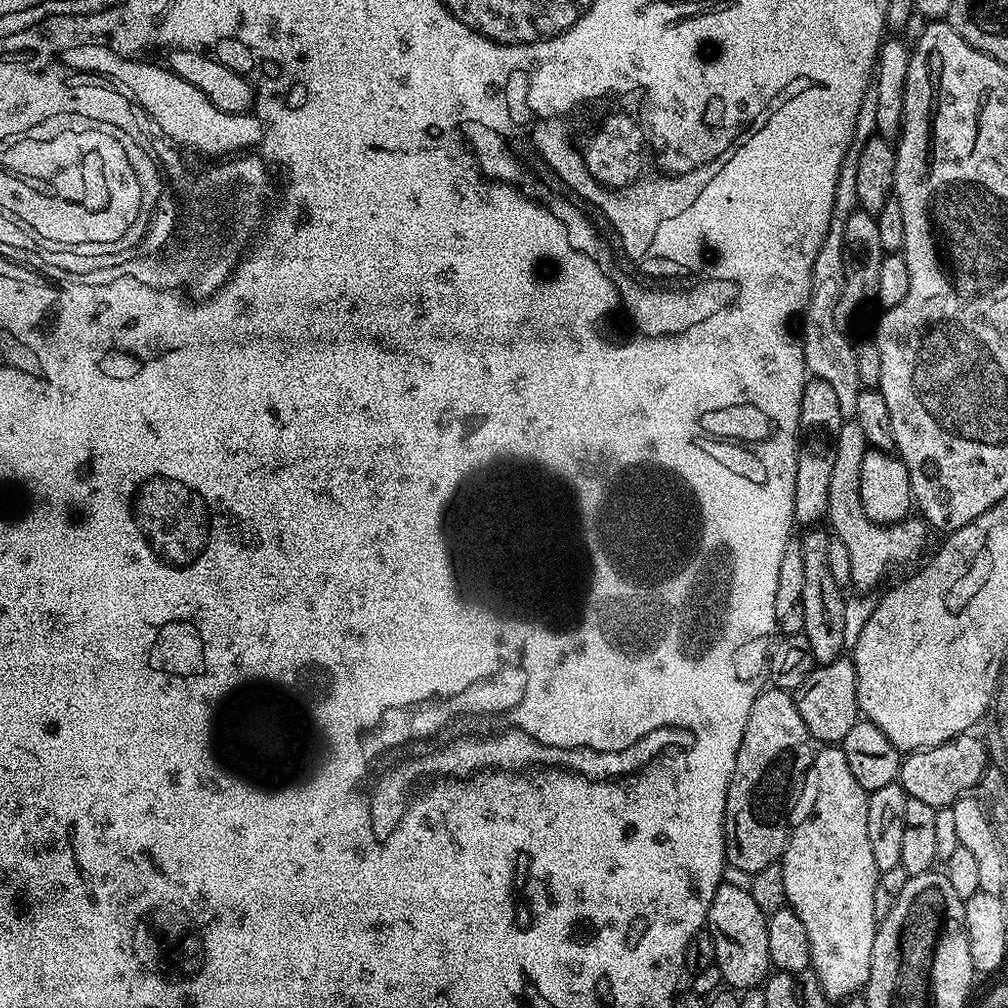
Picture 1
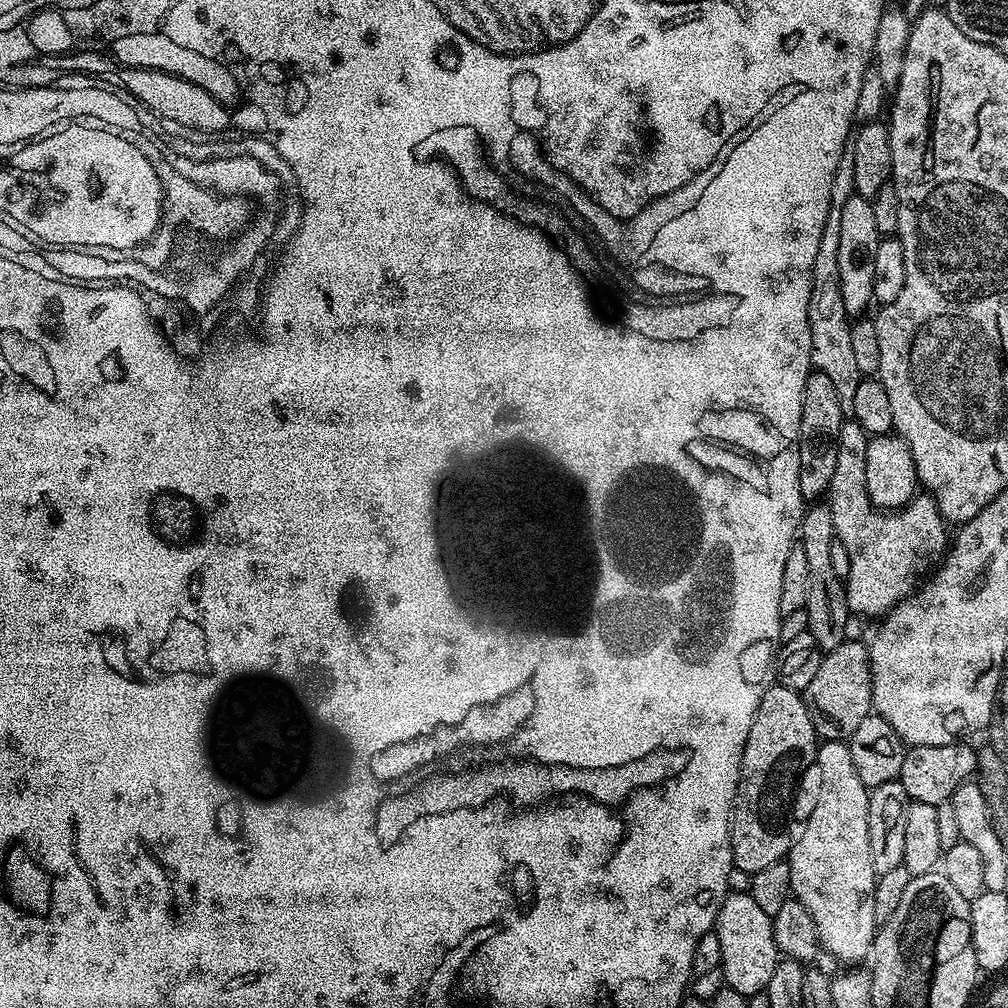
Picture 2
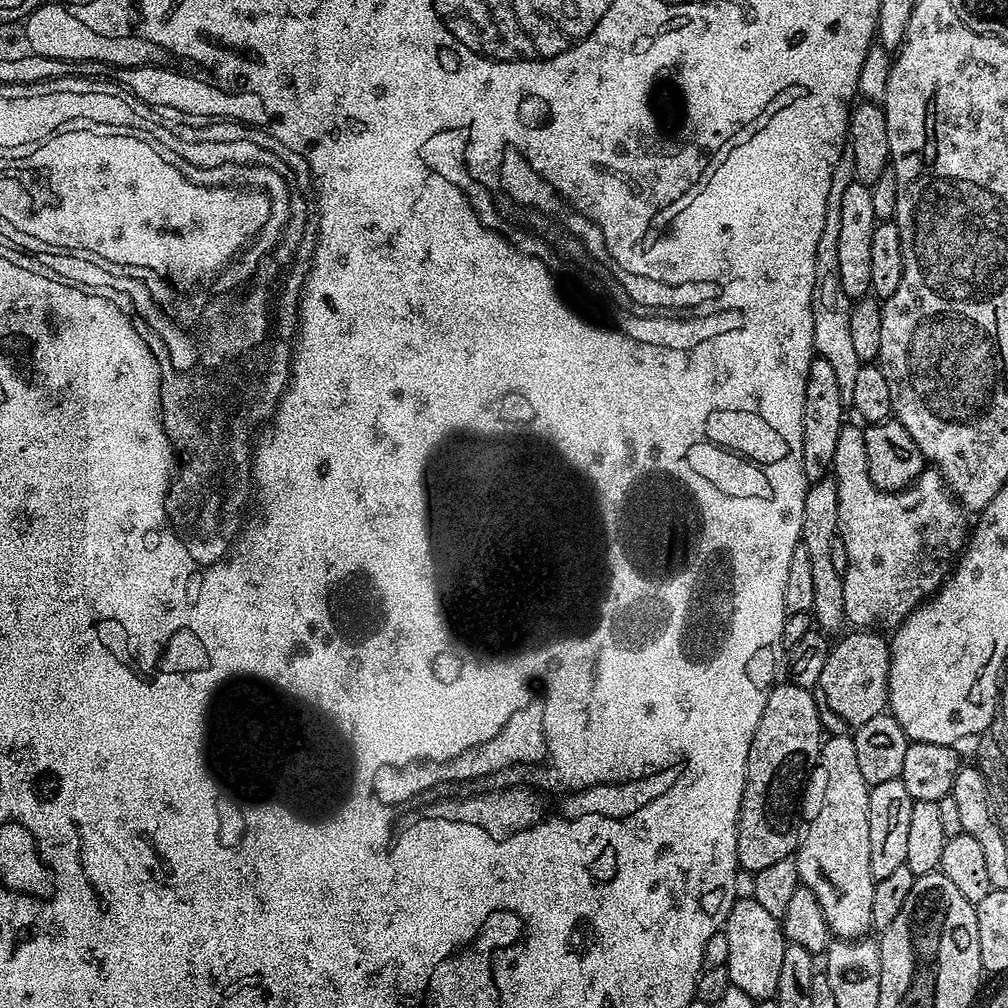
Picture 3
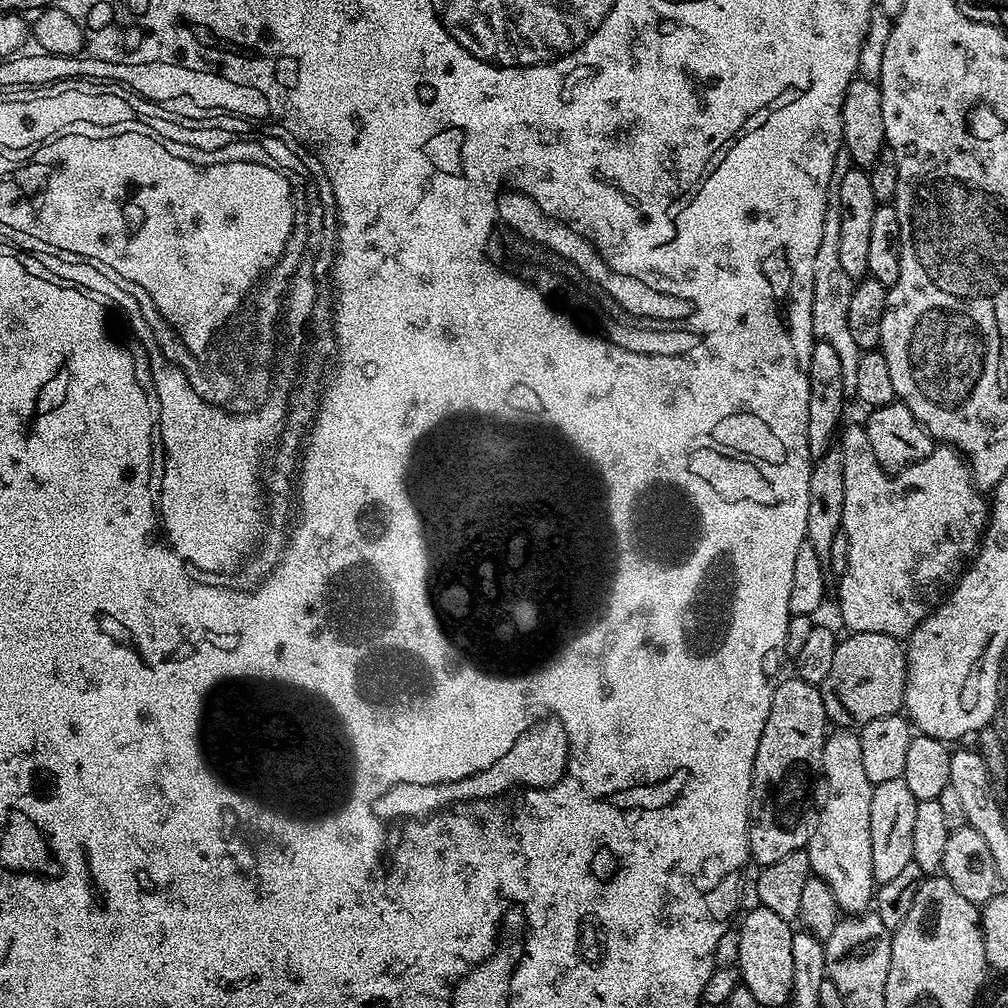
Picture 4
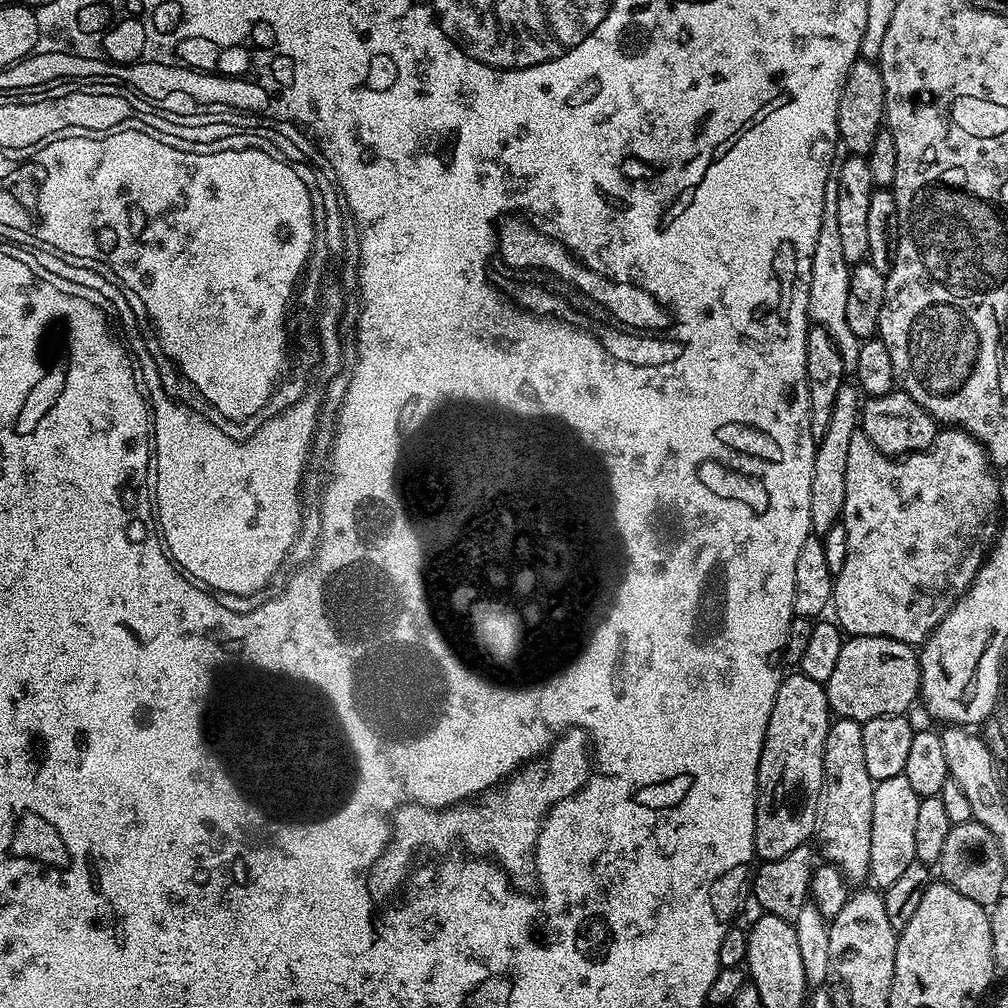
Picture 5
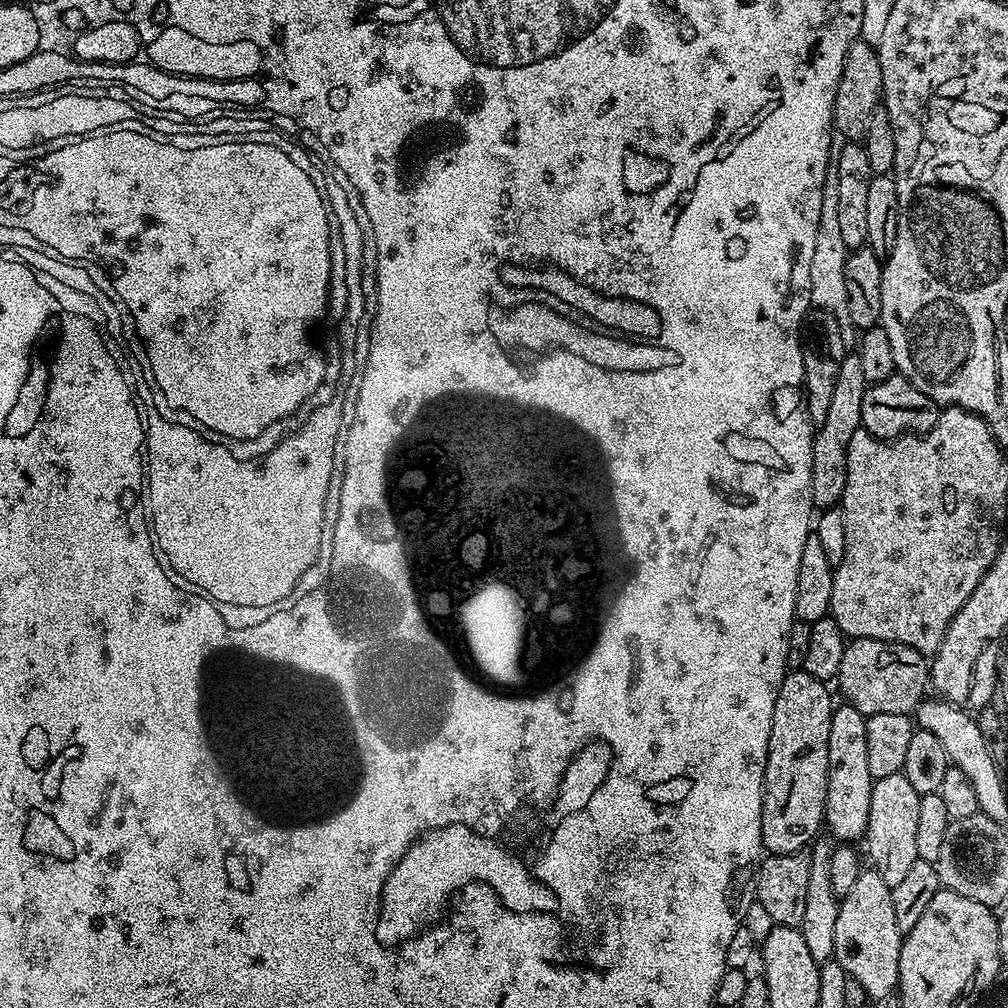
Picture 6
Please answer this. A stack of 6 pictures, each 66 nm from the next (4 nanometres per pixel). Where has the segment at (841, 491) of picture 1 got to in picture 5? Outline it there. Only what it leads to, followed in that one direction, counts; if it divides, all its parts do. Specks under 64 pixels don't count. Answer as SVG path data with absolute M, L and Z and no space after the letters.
M945 427L937 431L934 442L928 448L923 448L921 452L910 452L903 458L893 458L882 454L882 450L878 450L878 446L874 446L874 442L870 442L870 438L866 438L866 434L859 430L854 434L854 438L850 438L846 462L846 502L842 517L842 522L846 526L846 562L838 575L834 577L830 605L831 611L833 613L836 611L835 623L839 624L848 636L881 636L894 638L898 642L906 642L913 646L923 645L938 626L938 622L946 618L946 614L956 605L960 595L974 582L978 570L996 542L1002 523L1002 517L1000 517L1002 505L1000 480L995 474L997 475L994 465L984 453L984 447L963 428Z

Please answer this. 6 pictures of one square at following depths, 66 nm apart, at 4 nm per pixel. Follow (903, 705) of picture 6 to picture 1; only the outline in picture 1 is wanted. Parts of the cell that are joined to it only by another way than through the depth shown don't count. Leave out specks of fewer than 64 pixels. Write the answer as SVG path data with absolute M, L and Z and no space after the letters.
M841 658L813 668L806 682L794 689L794 695L798 714L802 714L802 722L806 722L806 730L812 735L813 741L821 745L839 745L846 738L846 734L850 734L850 726L854 726L861 719L856 665L851 659Z

